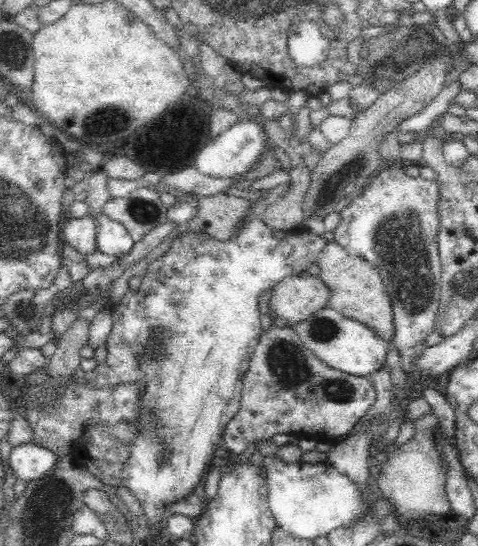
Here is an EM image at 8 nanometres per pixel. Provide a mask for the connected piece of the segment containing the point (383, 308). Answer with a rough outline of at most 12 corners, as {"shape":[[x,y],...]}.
{"shape":[[328,242],[316,262],[328,306],[391,342],[376,267]]}

